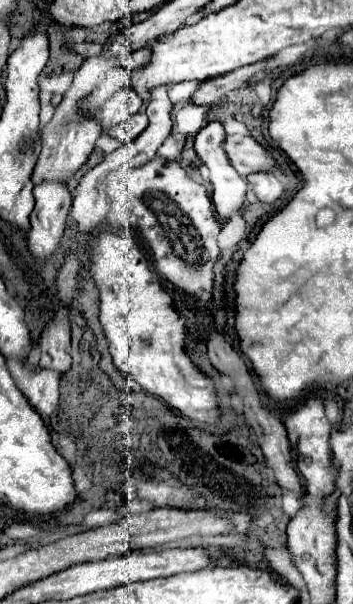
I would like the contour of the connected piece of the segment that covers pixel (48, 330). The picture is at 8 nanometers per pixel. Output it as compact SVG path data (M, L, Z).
M51 319L45 325L41 339L39 339L39 349L41 349L39 367L53 369L59 375L69 371L71 357L65 351L69 347L69 333L71 333L71 329L69 329L67 321Z

